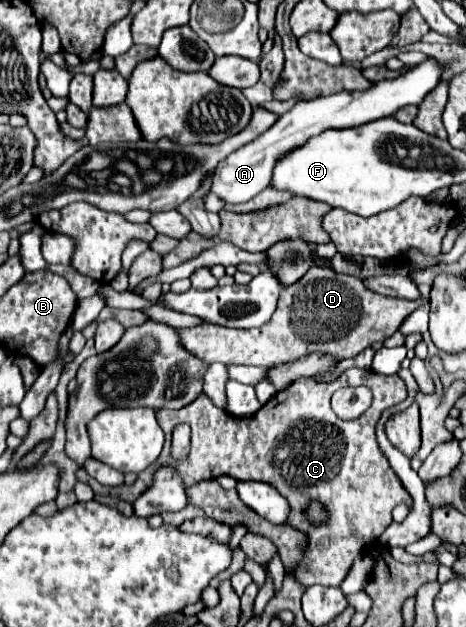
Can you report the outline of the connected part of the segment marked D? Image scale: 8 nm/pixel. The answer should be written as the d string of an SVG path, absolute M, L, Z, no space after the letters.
M312 267L300 281L282 291L272 319L258 329L230 329L202 323L176 331L182 347L208 365L220 361L224 365L272 367L316 351L346 359L358 355L376 341L382 343L392 337L406 317L424 303L426 299L406 301L398 297L384 297L368 291L360 277L340 275L326 267Z

